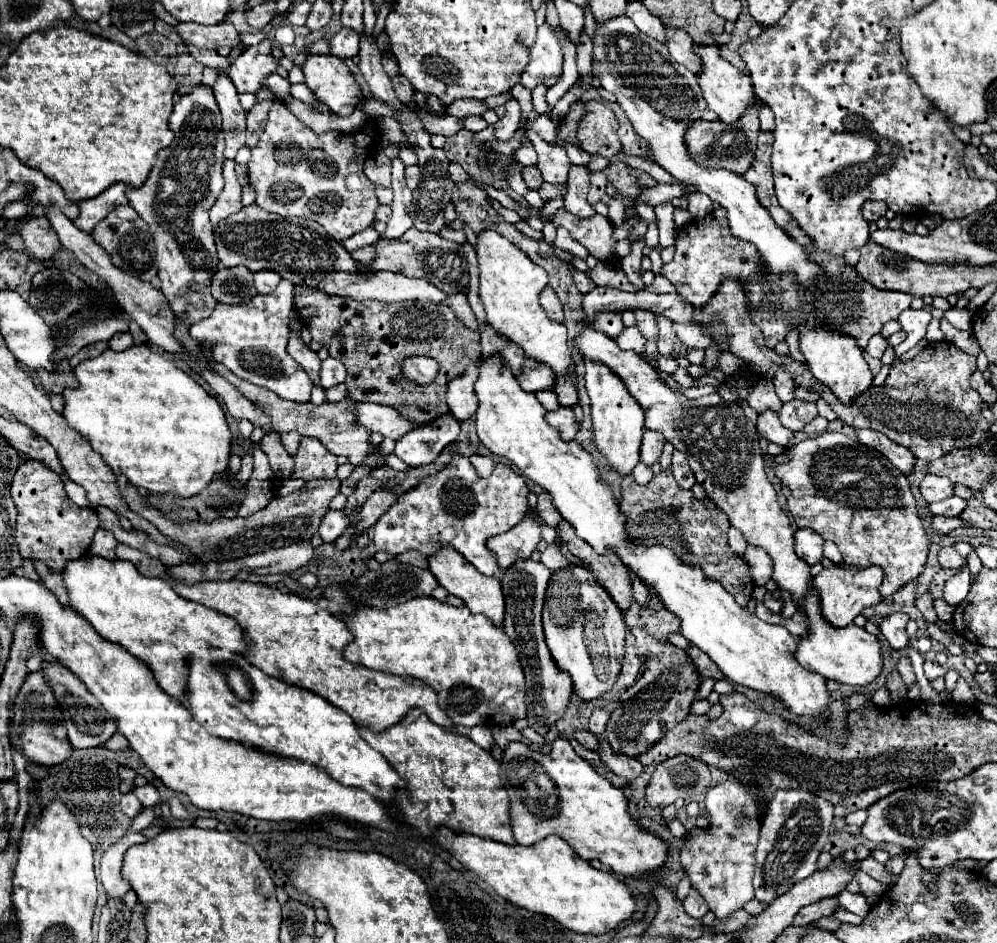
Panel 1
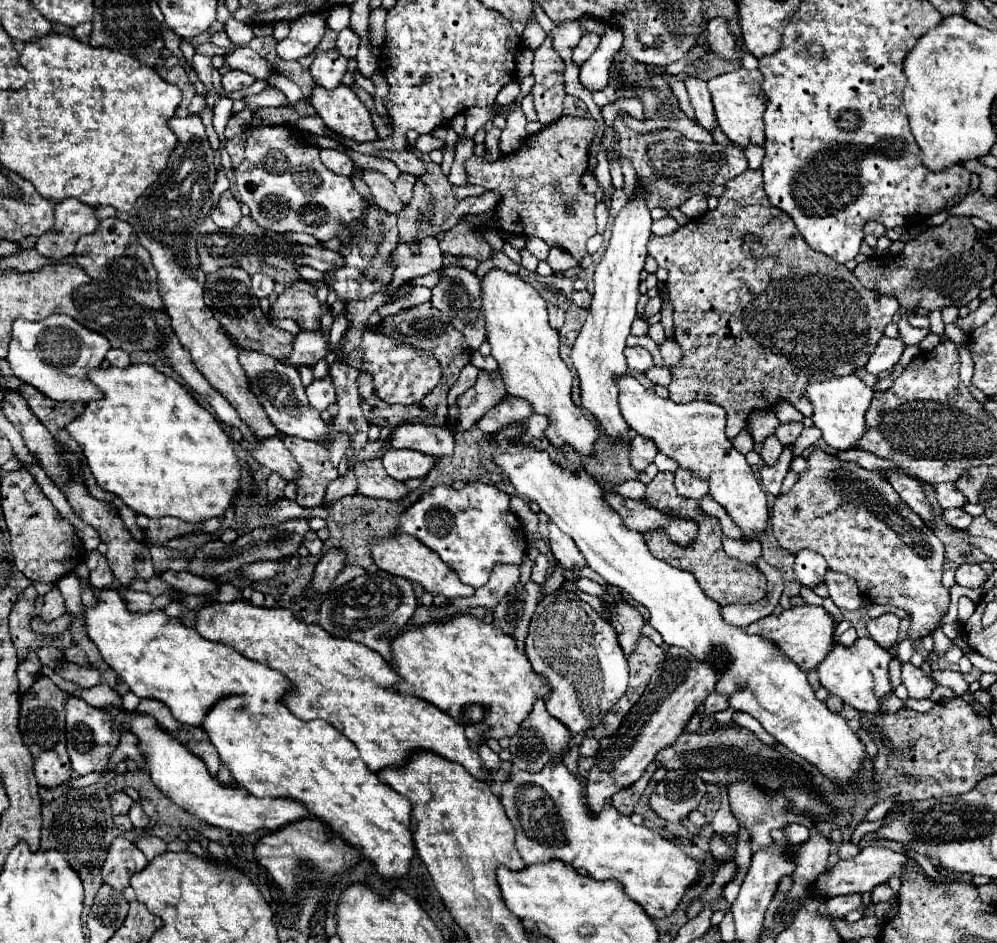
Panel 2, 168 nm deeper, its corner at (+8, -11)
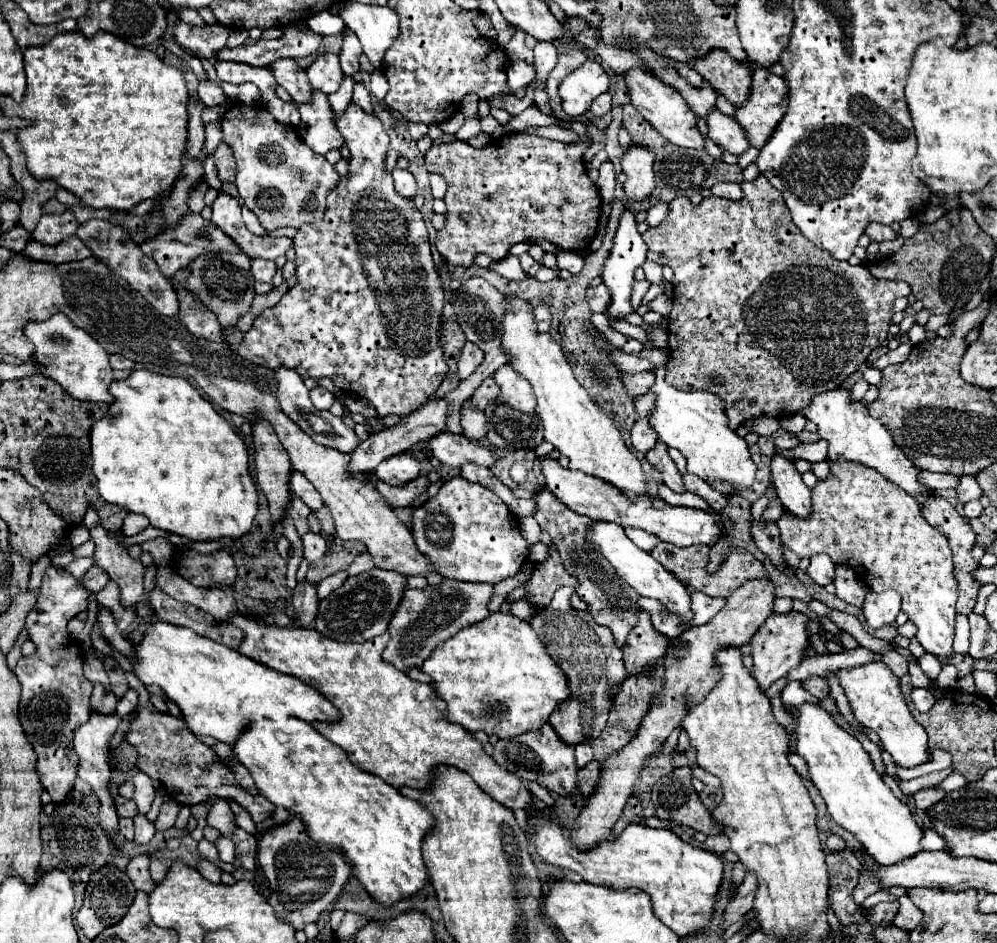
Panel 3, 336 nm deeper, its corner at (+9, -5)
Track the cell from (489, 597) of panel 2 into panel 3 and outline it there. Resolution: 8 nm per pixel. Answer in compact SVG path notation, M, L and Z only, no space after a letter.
M443 579L437 587L425 587L425 589L407 587L403 593L403 601L399 603L399 609L395 611L395 617L391 617L391 625L387 629L391 639L383 651L383 661L387 661L389 665L393 665L399 671L407 671L407 669L423 665L423 661L427 657L431 657L431 653L437 649L437 645L441 645L449 637L453 637L463 627L475 625L475 623L483 621L485 617L489 617L487 603L491 599L491 593L493 593L493 587L487 583L459 583L459 581L451 581L451 579Z

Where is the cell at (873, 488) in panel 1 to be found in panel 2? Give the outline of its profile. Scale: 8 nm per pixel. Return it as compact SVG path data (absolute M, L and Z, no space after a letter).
M814 449L806 457L806 465L808 469L800 473L796 485L786 495L776 497L772 505L770 523L778 543L794 555L800 549L818 551L826 559L832 571L846 573L848 577L852 577L858 583L862 595L866 595L878 605L894 605L910 613L912 627L908 635L912 641L932 633L940 625L940 619L948 611L950 603L950 593L942 585L942 563L944 563L942 541L908 505L902 503L900 495L888 483L888 479L876 475L876 471L864 471L862 467L842 461L836 455L826 453L822 449Z

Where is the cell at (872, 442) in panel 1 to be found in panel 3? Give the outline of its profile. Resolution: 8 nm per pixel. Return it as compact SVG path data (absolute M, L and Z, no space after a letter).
M935 495L935 497L929 497L927 503L921 507L921 511L923 511L923 517L925 517L935 529L939 529L939 531L947 537L947 541L949 541L949 547L951 547L951 551L953 551L953 563L955 563L955 577L957 577L957 583L959 583L957 613L969 615L969 613L973 611L973 605L975 605L975 601L977 601L977 593L979 593L979 589L981 589L979 581L975 581L975 577L973 577L973 571L979 567L979 561L975 561L975 559L971 557L971 547L973 547L973 543L975 543L975 531L971 529L969 521L963 519L963 517L957 513L957 509L955 509L951 503L947 503L943 497L937 497L937 495Z

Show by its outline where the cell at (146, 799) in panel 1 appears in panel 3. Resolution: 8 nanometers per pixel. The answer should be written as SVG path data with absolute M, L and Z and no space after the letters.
M137 815L133 821L135 821L135 843L141 843L141 845L149 843L155 835L153 823L145 815Z

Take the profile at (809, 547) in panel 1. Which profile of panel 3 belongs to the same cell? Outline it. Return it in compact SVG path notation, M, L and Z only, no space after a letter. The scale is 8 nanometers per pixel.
M815 555L815 557L811 557L807 575L811 577L813 583L825 587L825 585L833 583L833 579L835 579L835 563L827 555Z

